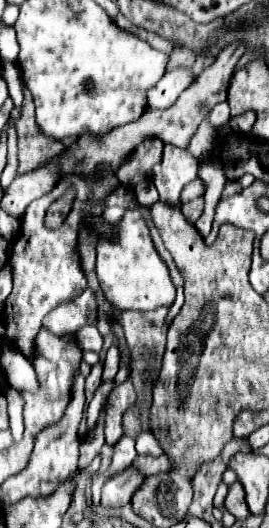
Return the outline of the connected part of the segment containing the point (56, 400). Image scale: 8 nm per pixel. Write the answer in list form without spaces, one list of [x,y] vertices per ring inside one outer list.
[[[41,328],[37,334],[35,342],[35,358],[33,358],[33,368],[39,380],[39,392],[29,394],[21,392],[25,404],[23,404],[23,418],[25,418],[25,434],[38,434],[45,426],[61,420],[65,406],[69,404],[69,384],[73,382],[73,374],[81,364],[81,350],[73,344],[69,336],[55,336],[47,328]]]

